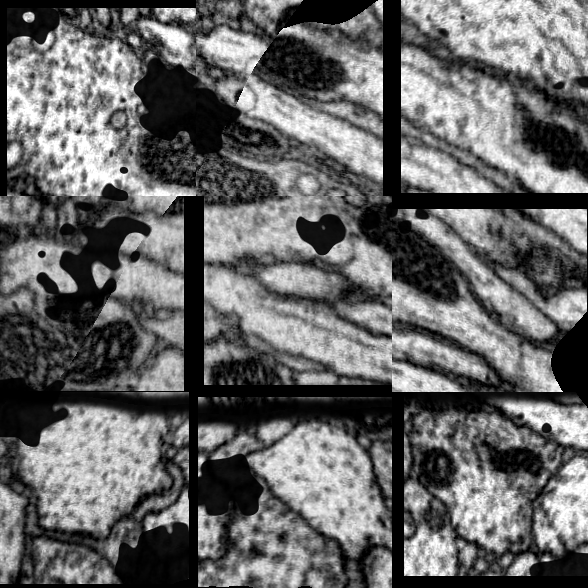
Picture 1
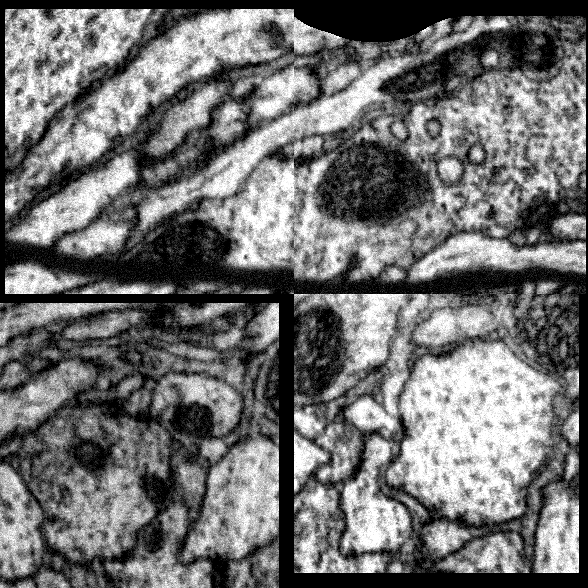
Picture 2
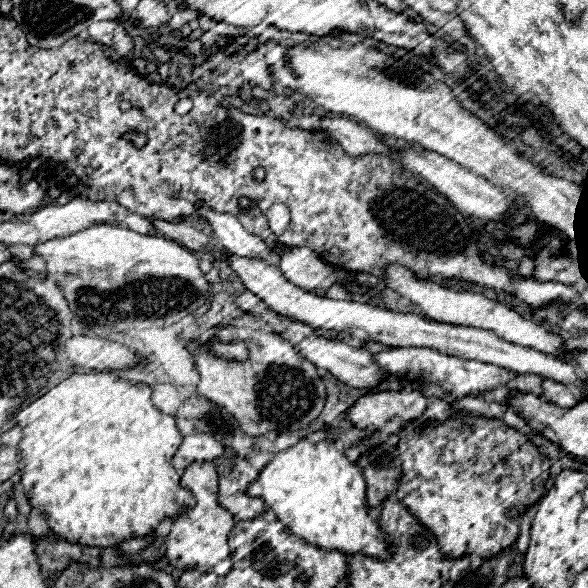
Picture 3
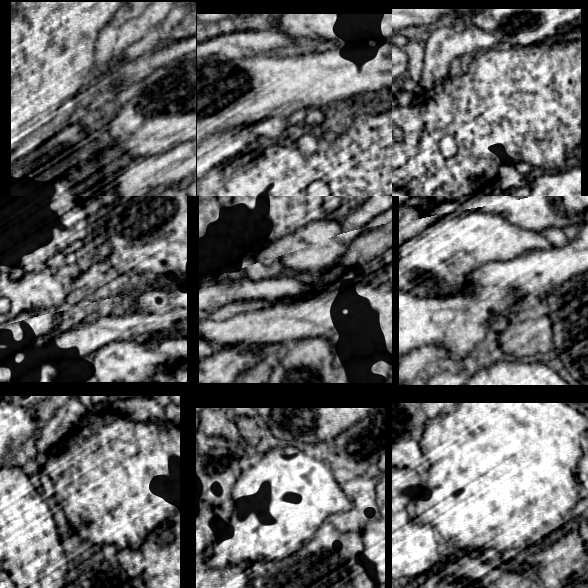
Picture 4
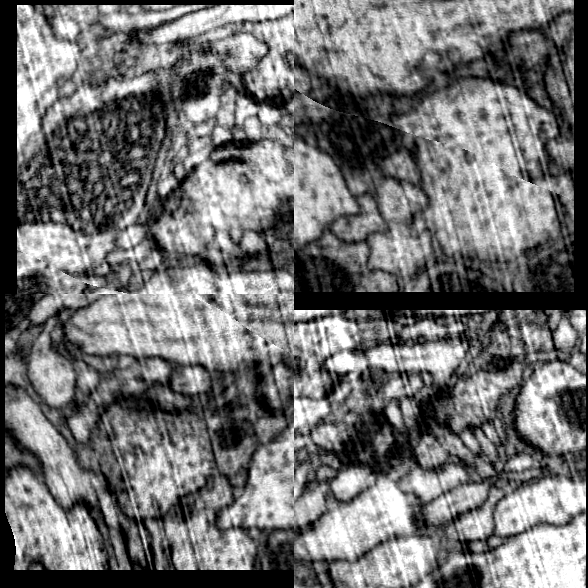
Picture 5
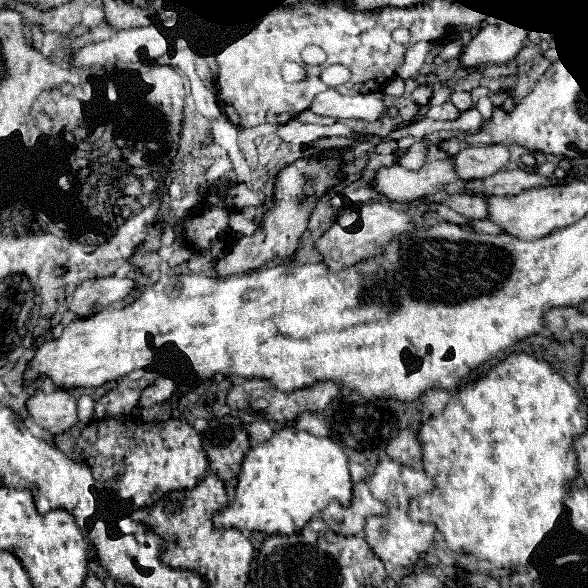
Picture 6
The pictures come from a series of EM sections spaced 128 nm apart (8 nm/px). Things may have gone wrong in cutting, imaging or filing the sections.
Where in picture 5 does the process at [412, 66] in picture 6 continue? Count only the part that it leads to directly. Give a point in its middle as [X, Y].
[432, 331]

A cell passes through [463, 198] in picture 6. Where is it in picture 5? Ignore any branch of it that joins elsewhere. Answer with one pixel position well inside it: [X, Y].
[475, 525]

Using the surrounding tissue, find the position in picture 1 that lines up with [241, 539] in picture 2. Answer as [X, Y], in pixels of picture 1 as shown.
[337, 519]

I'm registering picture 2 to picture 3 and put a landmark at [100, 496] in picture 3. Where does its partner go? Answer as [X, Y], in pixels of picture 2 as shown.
[478, 469]

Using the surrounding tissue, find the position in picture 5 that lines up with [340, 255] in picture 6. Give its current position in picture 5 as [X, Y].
[336, 583]

